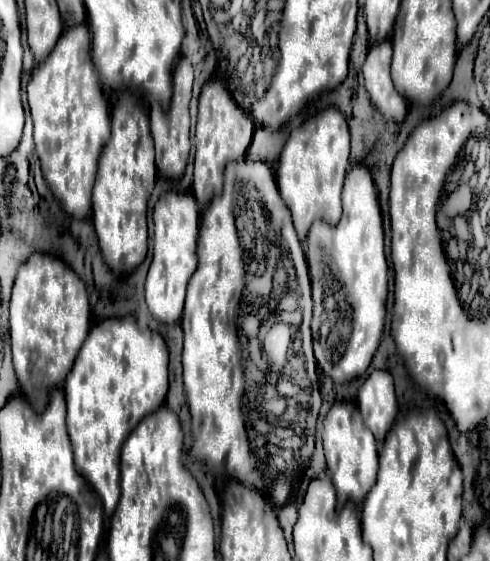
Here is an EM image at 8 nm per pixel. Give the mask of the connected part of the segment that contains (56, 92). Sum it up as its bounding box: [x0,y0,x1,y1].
[27,21,111,219]

